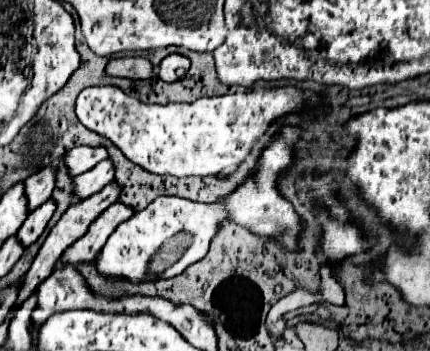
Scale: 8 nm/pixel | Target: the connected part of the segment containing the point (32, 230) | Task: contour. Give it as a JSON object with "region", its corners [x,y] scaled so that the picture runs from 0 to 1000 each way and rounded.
{"region":[[[112,570],[107,581],[98,581],[88,598],[79,598],[79,610],[65,610],[65,621],[56,627],[56,638],[42,655],[42,689],[65,707],[74,689],[84,689],[93,678],[93,667],[102,661],[112,627],[121,621],[121,604],[130,598],[126,570]]]}

